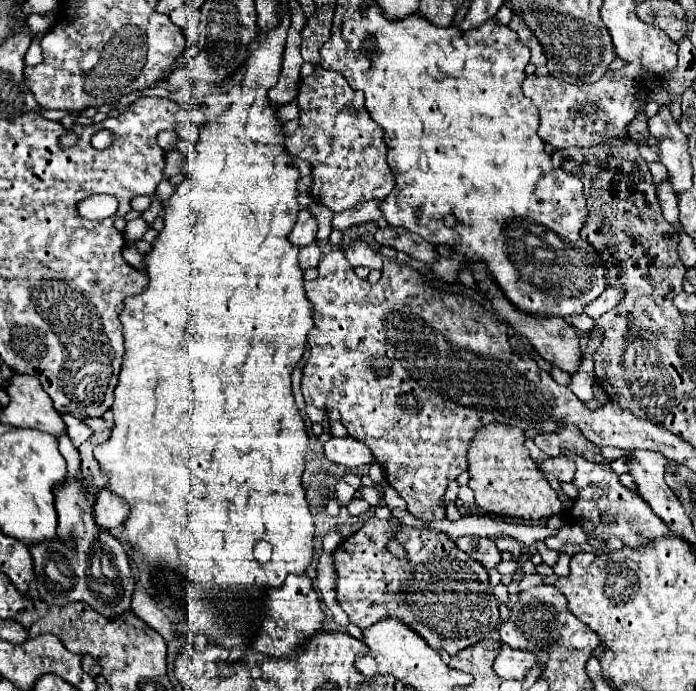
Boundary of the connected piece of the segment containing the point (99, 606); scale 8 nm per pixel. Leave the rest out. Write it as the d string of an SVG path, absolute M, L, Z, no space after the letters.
M91 436L81 444L81 474L77 478L69 476L63 482L57 482L55 492L55 508L59 514L57 538L59 540L43 540L29 546L35 566L35 578L39 582L39 596L47 604L67 604L75 600L87 602L91 608L99 610L103 616L113 618L121 612L129 610L131 594L133 594L133 576L127 562L127 552L123 544L109 534L107 530L95 524L93 506L97 502L97 494L107 486L105 474L101 474L101 466L97 458L93 458L95 438Z

